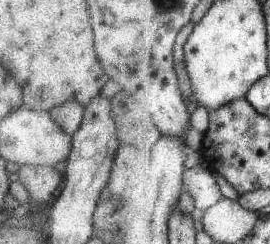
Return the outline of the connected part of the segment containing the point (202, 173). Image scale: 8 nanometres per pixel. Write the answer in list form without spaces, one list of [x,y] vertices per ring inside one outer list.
[[[199,166],[187,168],[183,175],[182,191],[189,191],[195,199],[195,207],[201,211],[213,207],[221,197],[221,187],[209,169]]]

